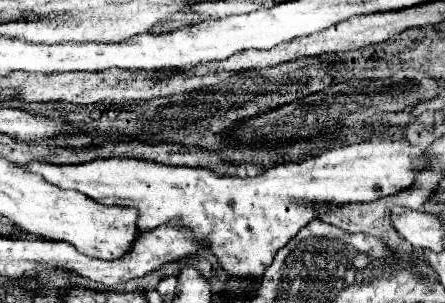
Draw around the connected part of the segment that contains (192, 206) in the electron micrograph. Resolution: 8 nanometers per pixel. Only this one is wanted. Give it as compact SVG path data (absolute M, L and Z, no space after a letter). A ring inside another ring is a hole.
M374 140L360 142L342 148L330 148L320 156L306 158L300 164L274 166L266 170L266 174L256 178L238 178L238 176L220 176L210 168L188 168L188 166L166 166L136 158L108 158L108 160L92 160L84 164L46 164L46 162L28 162L26 170L40 174L46 182L58 188L72 188L88 198L104 204L104 206L132 206L140 212L138 226L142 232L154 230L156 226L168 220L182 220L184 226L196 232L198 238L206 238L208 248L218 256L222 270L230 278L254 280L264 274L274 254L286 246L290 238L294 238L300 228L304 228L312 218L316 218L316 210L312 206L304 206L300 200L320 200L332 204L348 204L348 202L372 202L400 190L410 188L414 182L414 172L426 168L426 152L412 146L408 140L390 142L390 140Z

